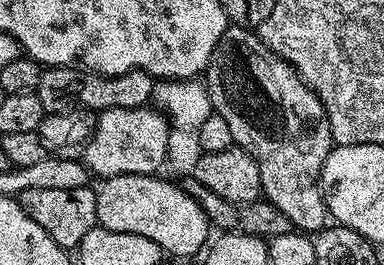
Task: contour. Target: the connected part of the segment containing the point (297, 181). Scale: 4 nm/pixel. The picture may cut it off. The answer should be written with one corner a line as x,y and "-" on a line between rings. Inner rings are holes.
230,26
219,38
219,42
215,46
215,50
209,59
209,66
203,73
203,83
209,90
209,100
213,103
213,111
216,115
222,116
227,122
227,126
231,130
231,138
234,145
241,148
247,154
251,154
251,158
255,158
255,162
259,166
259,174
261,175
261,191
264,199
269,200
275,206
279,206
279,210
283,210
283,214
287,214
287,218
291,218
294,229
306,234
316,234
326,227
327,209
321,194
321,171
323,170
323,162
327,162
327,154
333,147
333,135
331,134
331,126
329,125
329,115
323,106
323,102
319,99
316,92
301,79
301,76
291,64
288,64
282,56
277,56
272,50
261,41
260,35
256,31
250,30
244,26

